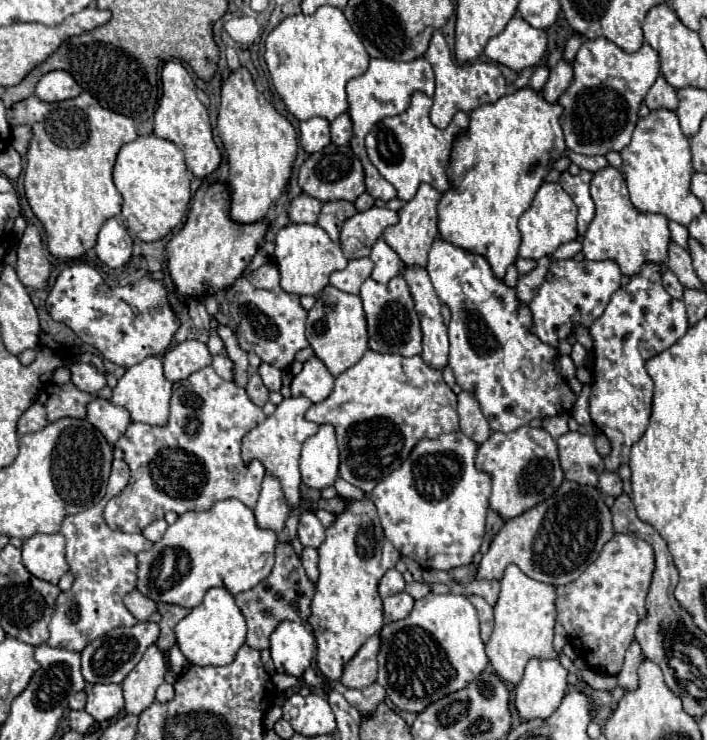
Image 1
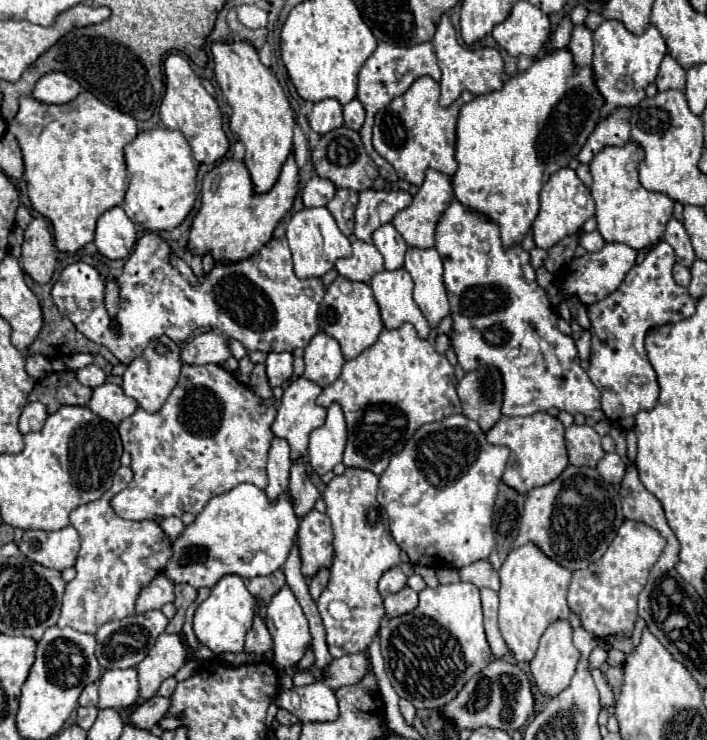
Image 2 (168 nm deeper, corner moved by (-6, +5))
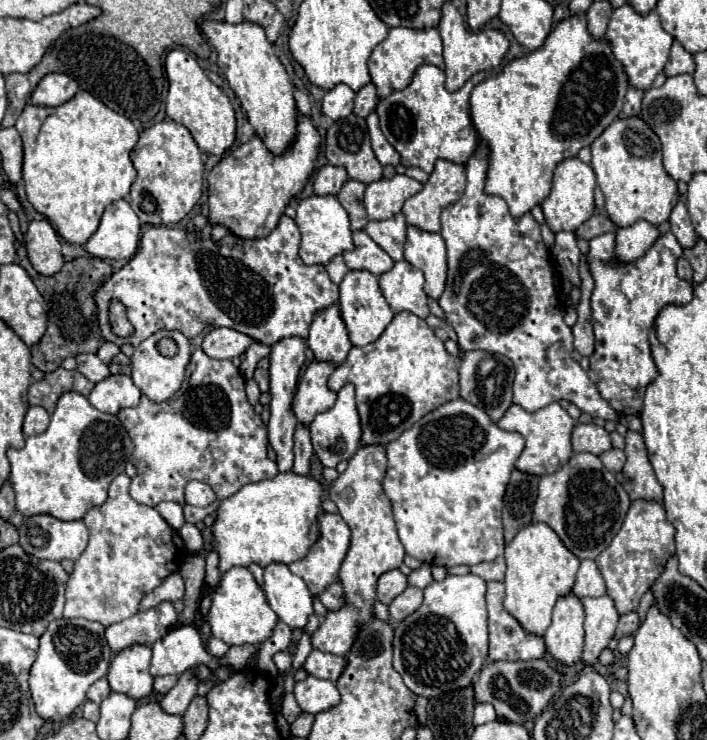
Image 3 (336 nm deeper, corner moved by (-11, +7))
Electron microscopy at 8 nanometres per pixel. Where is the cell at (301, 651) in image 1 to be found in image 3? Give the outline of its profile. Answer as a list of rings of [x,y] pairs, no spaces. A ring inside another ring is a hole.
[[[270,564],[264,568],[264,592],[272,610],[292,630],[302,630],[310,614],[314,614],[310,590],[286,564]]]

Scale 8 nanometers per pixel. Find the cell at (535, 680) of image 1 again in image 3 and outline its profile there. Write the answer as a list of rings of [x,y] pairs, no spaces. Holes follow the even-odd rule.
[[[568,594],[554,606],[552,624],[544,634],[546,652],[562,666],[574,666],[584,648],[584,608],[582,602]]]

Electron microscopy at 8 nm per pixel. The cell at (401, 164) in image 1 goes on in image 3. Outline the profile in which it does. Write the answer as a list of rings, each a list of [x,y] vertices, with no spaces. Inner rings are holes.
[[[424,64],[416,70],[414,80],[408,88],[400,92],[392,92],[388,98],[380,100],[376,112],[380,116],[380,130],[386,140],[400,154],[402,164],[406,168],[418,166],[424,172],[432,172],[434,162],[438,158],[450,160],[454,164],[464,166],[468,158],[478,148],[478,134],[470,120],[470,92],[476,84],[480,84],[486,74],[474,74],[458,92],[446,92],[444,88],[444,72],[432,64]]]

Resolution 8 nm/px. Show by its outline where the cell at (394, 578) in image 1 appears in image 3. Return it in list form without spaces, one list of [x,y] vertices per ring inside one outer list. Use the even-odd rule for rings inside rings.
[[[390,570],[382,574],[378,580],[378,600],[382,604],[390,604],[398,594],[404,592],[406,586],[408,586],[406,576],[400,570]]]

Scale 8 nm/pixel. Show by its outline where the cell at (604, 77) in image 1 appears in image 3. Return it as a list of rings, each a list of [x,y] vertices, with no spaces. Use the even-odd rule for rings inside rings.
[[[628,4],[614,10],[604,40],[610,44],[614,58],[624,66],[628,84],[638,90],[648,90],[652,86],[654,78],[662,72],[664,64],[668,62],[668,52],[672,46],[672,36],[664,32],[656,12],[650,12],[648,16],[640,16]]]

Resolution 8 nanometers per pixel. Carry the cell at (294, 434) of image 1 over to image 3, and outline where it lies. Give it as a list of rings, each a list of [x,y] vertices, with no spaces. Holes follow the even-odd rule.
[[[312,362],[302,378],[292,400],[292,412],[302,426],[310,426],[314,416],[326,412],[336,402],[336,394],[328,390],[326,380],[334,372],[334,366],[328,362]]]

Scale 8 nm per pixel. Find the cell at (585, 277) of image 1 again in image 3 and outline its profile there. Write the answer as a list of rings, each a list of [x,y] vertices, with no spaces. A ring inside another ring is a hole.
[[[644,220],[628,228],[618,228],[614,260],[622,264],[636,262],[638,258],[642,258],[648,252],[648,248],[656,242],[656,238],[658,238],[658,228]]]

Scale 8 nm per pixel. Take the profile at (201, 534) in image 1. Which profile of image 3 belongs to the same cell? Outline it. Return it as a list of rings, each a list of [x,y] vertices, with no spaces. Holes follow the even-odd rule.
[[[286,472],[286,474],[278,474],[272,480],[260,480],[254,484],[246,484],[244,488],[240,488],[240,492],[222,500],[216,512],[216,520],[210,526],[210,532],[214,536],[212,550],[216,550],[220,558],[218,570],[224,574],[232,566],[258,564],[266,568],[268,564],[274,564],[274,562],[290,564],[294,560],[304,558],[308,554],[308,548],[316,542],[316,536],[318,536],[316,516],[322,512],[320,494],[322,494],[322,486],[314,478]]]

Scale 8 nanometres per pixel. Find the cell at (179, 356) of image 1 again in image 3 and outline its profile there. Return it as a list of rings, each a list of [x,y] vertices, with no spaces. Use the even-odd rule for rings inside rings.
[[[214,328],[210,330],[204,340],[202,340],[202,350],[204,354],[208,354],[210,358],[216,360],[230,360],[234,356],[240,356],[242,352],[246,352],[246,348],[252,344],[254,340],[242,332],[236,332],[232,328]]]

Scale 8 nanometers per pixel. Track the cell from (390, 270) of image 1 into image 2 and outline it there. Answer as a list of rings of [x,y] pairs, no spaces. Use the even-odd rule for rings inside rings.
[[[383,224],[373,232],[373,244],[385,258],[387,270],[403,268],[403,258],[407,252],[407,244],[401,238],[401,234],[393,228],[393,224]]]

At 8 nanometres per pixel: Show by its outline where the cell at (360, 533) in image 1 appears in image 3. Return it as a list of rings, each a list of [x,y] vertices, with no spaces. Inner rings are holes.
[[[380,446],[358,448],[358,452],[348,460],[348,468],[332,482],[330,500],[338,506],[340,516],[352,532],[352,542],[348,554],[340,566],[340,582],[344,588],[344,606],[340,610],[330,610],[324,624],[314,632],[312,644],[322,652],[332,652],[336,656],[346,656],[358,636],[362,624],[374,618],[374,600],[378,578],[394,570],[404,560],[404,546],[398,540],[396,524],[392,516],[390,500],[382,490],[382,478],[386,474],[386,450]]]

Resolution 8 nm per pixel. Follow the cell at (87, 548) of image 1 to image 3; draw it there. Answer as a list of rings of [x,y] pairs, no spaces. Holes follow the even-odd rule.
[[[118,474],[108,488],[108,500],[86,512],[82,518],[90,530],[90,542],[76,560],[74,572],[66,584],[64,618],[84,618],[110,626],[138,612],[140,600],[160,582],[180,570],[186,560],[186,546],[178,532],[148,506],[136,504],[130,494],[130,476]]]

